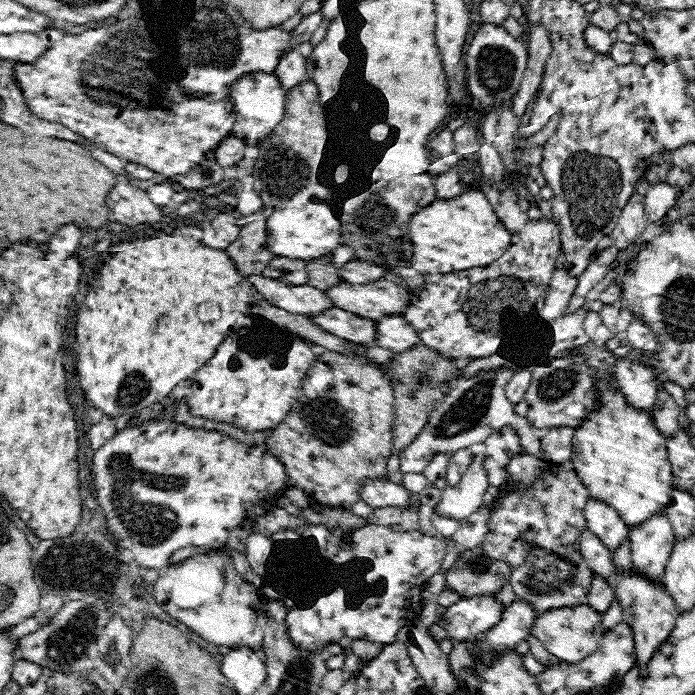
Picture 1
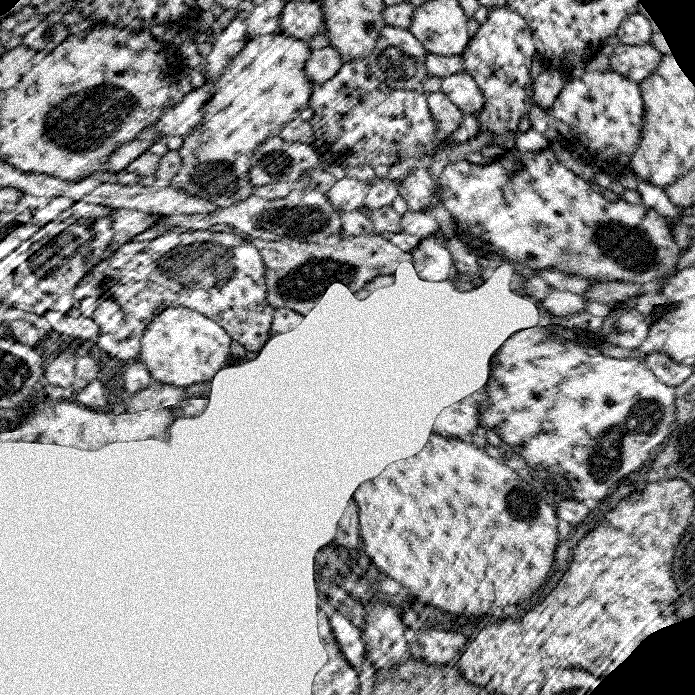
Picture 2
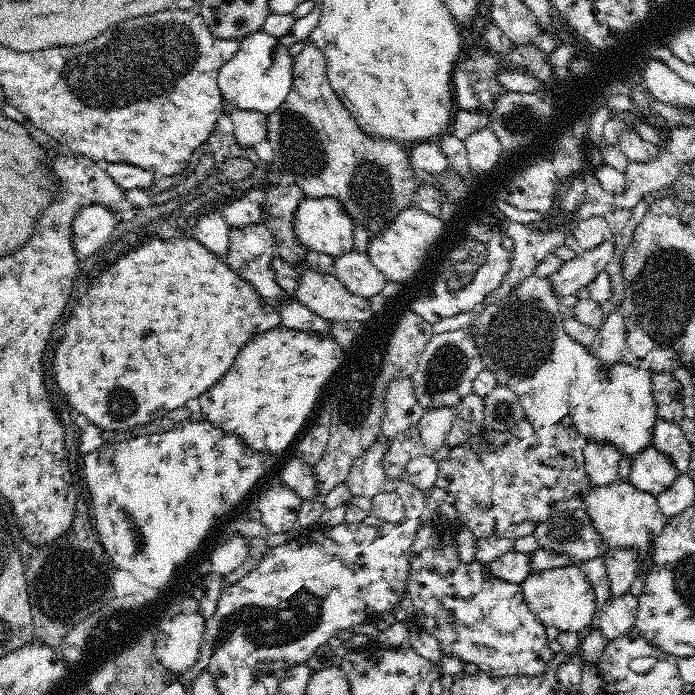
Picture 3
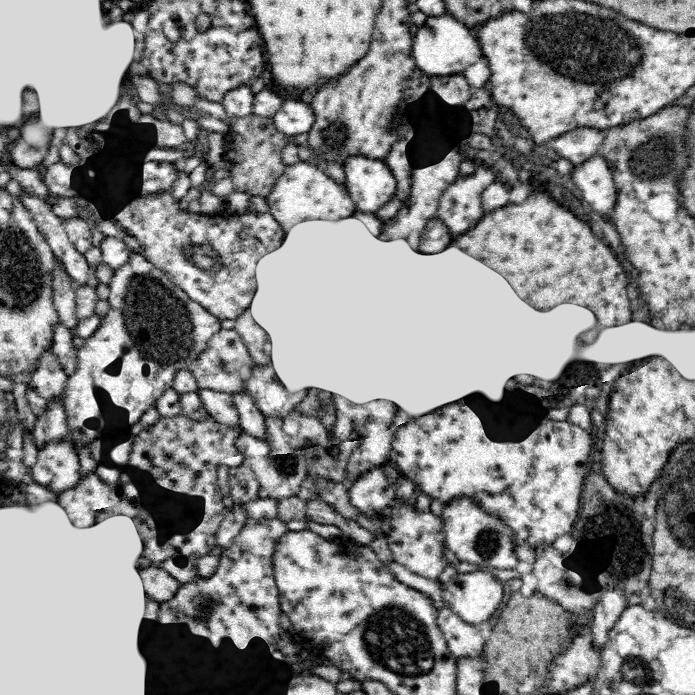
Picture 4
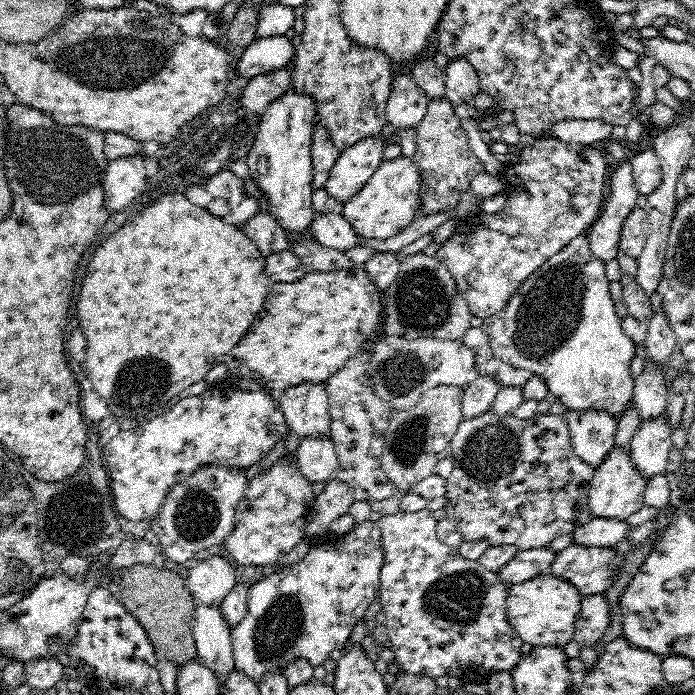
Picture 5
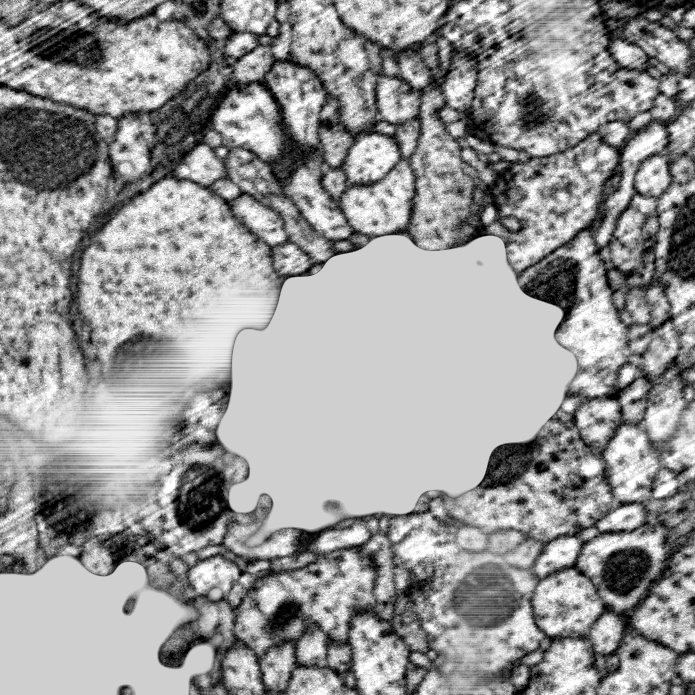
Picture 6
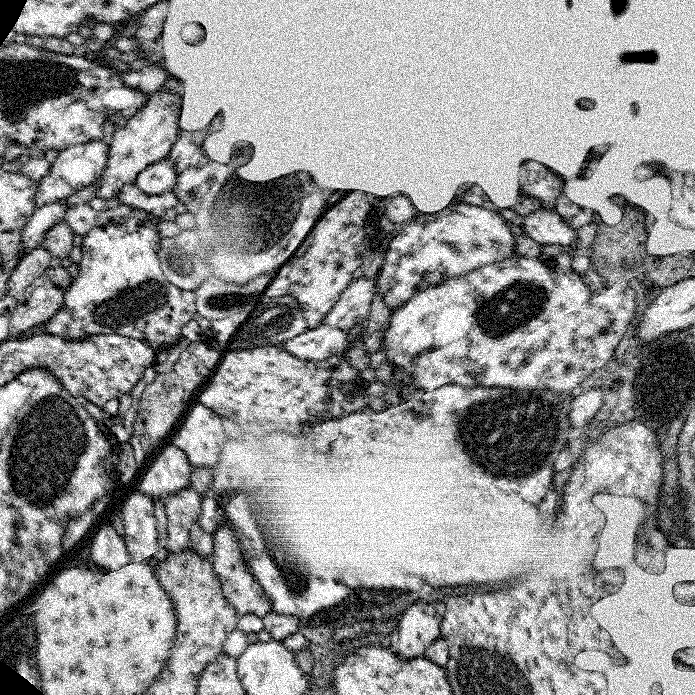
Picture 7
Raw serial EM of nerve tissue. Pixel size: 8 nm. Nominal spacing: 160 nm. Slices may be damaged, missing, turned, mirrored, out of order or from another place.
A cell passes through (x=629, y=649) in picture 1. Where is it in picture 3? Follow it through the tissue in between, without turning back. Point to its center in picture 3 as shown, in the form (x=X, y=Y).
(x=622, y=566)

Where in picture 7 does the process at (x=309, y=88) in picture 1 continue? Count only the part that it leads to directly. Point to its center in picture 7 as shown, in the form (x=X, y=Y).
(x=206, y=617)

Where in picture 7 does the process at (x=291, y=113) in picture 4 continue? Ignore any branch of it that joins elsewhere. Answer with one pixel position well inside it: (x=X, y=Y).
(x=141, y=542)

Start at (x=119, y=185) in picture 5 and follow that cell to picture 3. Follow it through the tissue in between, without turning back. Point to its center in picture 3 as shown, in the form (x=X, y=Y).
(x=96, y=224)

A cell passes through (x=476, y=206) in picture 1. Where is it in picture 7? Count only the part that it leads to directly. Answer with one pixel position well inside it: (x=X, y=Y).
(x=195, y=429)

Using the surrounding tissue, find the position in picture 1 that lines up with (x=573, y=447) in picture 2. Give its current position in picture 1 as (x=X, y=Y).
(x=158, y=448)

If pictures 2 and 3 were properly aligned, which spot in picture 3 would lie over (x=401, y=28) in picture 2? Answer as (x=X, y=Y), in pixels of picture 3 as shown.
(x=581, y=562)

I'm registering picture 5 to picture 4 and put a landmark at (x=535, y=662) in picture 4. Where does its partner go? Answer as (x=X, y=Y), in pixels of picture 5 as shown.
(x=151, y=645)

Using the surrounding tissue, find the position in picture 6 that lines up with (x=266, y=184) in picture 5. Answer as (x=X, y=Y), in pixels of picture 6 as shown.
(x=266, y=177)

